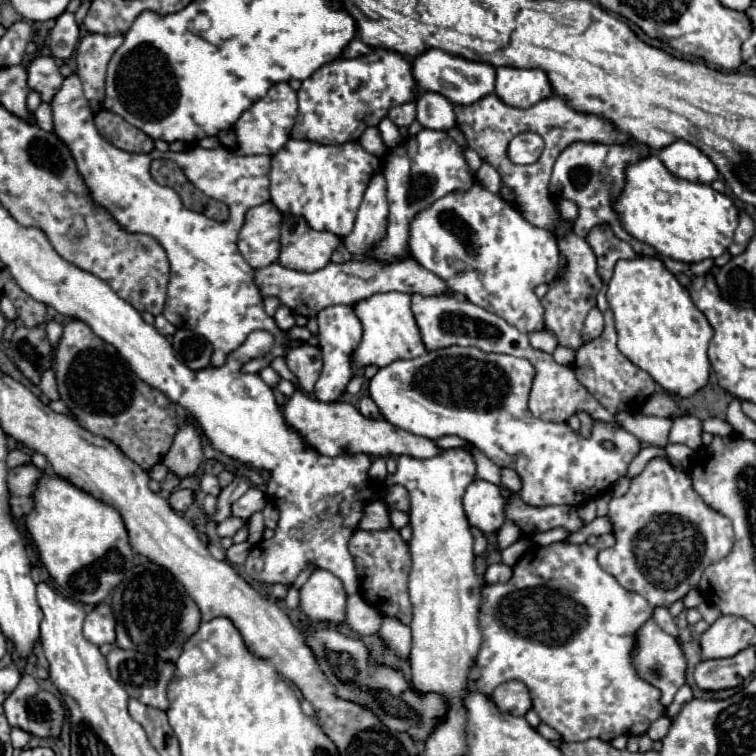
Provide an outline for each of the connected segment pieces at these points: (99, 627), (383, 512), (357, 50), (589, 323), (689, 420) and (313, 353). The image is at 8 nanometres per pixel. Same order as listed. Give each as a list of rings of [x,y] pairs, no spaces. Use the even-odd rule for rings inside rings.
[[[96,604],[84,620],[84,636],[92,644],[116,644],[116,620],[108,604]]]
[[[382,500],[370,502],[364,508],[360,524],[358,524],[360,530],[384,530],[388,526],[390,526],[390,522],[388,522],[388,506]]]
[[[354,38],[342,52],[342,58],[358,58],[358,56],[364,56],[364,54],[370,54],[372,48],[368,48],[364,42],[360,42],[358,38]]]
[[[592,308],[586,316],[586,322],[584,322],[584,330],[582,330],[582,338],[584,342],[590,342],[590,340],[596,340],[604,330],[604,318],[602,318],[602,312],[598,308]]]
[[[678,416],[674,418],[672,430],[670,430],[670,444],[684,444],[692,450],[698,450],[702,446],[700,442],[700,420],[694,416]]]
[[[308,342],[294,346],[286,354],[286,364],[292,370],[292,374],[298,378],[300,388],[304,392],[312,392],[316,380],[322,372],[322,352],[318,346],[312,346]]]

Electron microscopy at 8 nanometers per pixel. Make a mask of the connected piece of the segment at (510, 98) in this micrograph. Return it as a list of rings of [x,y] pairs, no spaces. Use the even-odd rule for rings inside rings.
[[[496,68],[496,94],[516,108],[528,108],[554,94],[544,70],[538,68]]]

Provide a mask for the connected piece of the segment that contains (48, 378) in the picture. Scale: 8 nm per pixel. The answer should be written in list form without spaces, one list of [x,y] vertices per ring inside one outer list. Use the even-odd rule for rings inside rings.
[[[44,374],[44,382],[40,382],[40,390],[42,390],[50,400],[60,400],[54,374]]]

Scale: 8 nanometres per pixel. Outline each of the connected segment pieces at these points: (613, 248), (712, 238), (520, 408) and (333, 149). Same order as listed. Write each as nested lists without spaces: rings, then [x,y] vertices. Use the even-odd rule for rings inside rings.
[[[604,224],[604,226],[596,226],[596,230],[590,230],[588,234],[588,244],[592,246],[596,258],[598,258],[598,274],[604,282],[610,280],[612,276],[612,270],[616,266],[618,260],[632,260],[632,258],[638,258],[638,254],[632,250],[630,244],[618,240],[610,226]]]
[[[656,154],[644,156],[634,164],[628,164],[626,170],[626,184],[618,198],[614,200],[614,212],[620,218],[622,228],[638,238],[640,242],[650,244],[652,248],[658,250],[658,254],[668,256],[678,262],[700,262],[704,258],[718,258],[720,254],[726,252],[726,248],[732,242],[734,230],[738,226],[738,208],[734,202],[726,196],[716,192],[710,184],[700,184],[700,182],[688,182],[672,172],[662,164],[662,160]]]
[[[448,346],[434,352],[426,352],[420,358],[396,360],[370,380],[370,396],[380,408],[382,416],[396,428],[408,430],[416,436],[430,440],[442,436],[460,436],[462,440],[474,444],[484,452],[496,466],[512,468],[520,480],[522,490],[518,496],[534,508],[546,506],[574,506],[584,498],[598,498],[612,490],[612,486],[628,474],[630,462],[640,452],[640,440],[612,422],[594,420],[592,436],[584,438],[574,432],[568,422],[544,422],[530,414],[528,410],[528,386],[534,380],[534,366],[526,358],[506,356],[506,354],[486,354],[476,348]],[[602,442],[614,442],[614,450],[602,448]]]
[[[290,138],[274,156],[270,170],[272,204],[280,212],[304,216],[314,230],[328,230],[340,238],[352,232],[362,196],[376,172],[382,170],[380,158],[366,152],[360,142],[324,146],[308,140]]]

